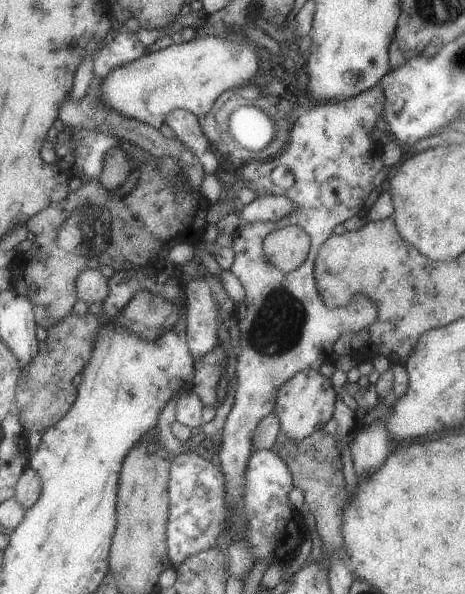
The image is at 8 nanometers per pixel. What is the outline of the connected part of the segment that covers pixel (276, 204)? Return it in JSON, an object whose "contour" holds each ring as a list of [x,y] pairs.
{"contour":[[[266,194],[258,195],[252,203],[242,207],[241,215],[244,223],[274,222],[294,211],[296,211],[296,205],[288,197]]]}

